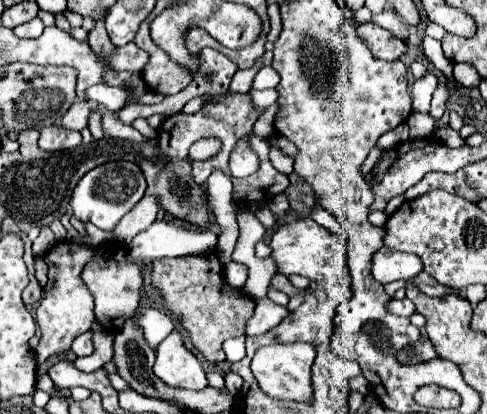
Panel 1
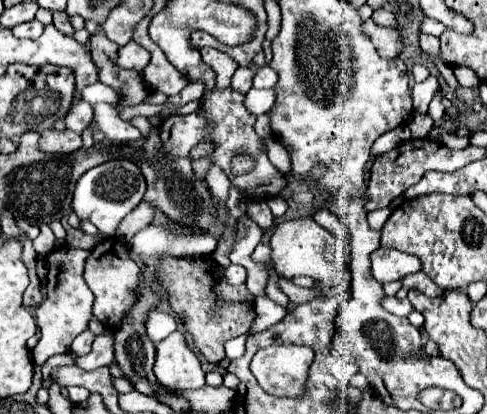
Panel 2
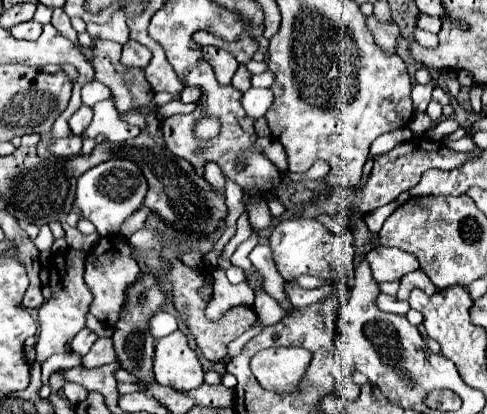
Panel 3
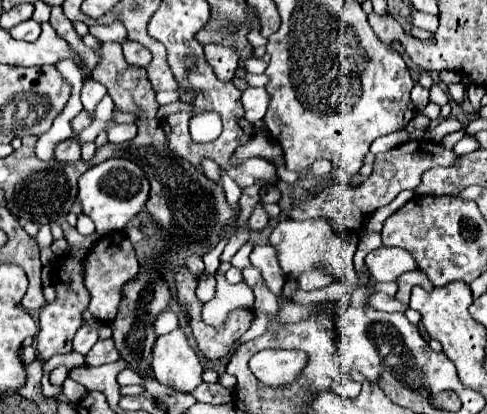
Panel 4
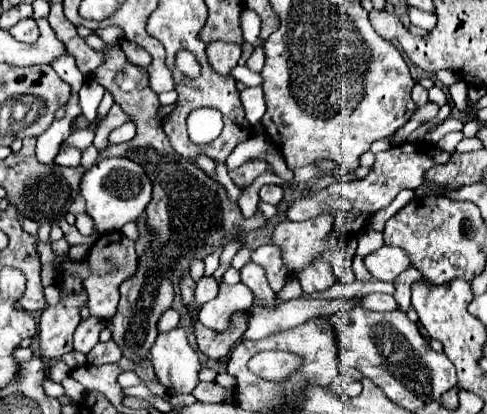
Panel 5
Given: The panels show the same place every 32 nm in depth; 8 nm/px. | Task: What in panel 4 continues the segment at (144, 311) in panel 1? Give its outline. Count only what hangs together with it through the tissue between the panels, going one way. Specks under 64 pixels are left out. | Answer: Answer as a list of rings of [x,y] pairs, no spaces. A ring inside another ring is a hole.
[[[170,310],[162,312],[154,322],[154,330],[156,330],[158,336],[162,336],[166,332],[172,332],[174,328],[178,328],[178,316],[174,312],[170,312]]]

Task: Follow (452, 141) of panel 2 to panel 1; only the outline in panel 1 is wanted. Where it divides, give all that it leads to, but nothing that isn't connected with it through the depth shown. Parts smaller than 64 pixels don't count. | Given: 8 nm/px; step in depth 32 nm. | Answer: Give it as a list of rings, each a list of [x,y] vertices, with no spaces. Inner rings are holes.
[[[438,128],[436,130],[436,138],[442,144],[446,144],[448,148],[462,148],[466,144],[466,140],[460,138],[460,134],[456,130],[452,130],[452,128]]]

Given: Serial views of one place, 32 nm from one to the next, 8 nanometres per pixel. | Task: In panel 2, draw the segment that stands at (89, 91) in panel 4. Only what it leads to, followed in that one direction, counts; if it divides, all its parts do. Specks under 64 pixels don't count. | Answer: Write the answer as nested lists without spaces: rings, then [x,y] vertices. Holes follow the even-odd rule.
[[[96,82],[96,84],[90,84],[90,86],[86,86],[86,88],[82,90],[82,100],[88,102],[90,106],[94,106],[96,102],[108,102],[108,104],[112,104],[112,106],[116,108],[118,96],[116,96],[116,92],[114,92],[112,88],[108,88],[106,84]]]

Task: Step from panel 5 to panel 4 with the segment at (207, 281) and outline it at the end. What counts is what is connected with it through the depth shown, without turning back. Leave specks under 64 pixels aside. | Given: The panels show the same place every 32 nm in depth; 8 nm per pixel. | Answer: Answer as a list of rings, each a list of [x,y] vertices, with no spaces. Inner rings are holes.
[[[202,274],[196,292],[198,292],[198,298],[200,298],[202,302],[212,300],[214,294],[216,294],[216,278],[214,278],[214,276],[206,276],[206,274]]]

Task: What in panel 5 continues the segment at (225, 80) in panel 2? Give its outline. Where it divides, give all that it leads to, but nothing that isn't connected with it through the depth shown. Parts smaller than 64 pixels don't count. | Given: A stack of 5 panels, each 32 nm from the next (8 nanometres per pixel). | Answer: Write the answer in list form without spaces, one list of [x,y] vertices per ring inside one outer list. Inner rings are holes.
[[[214,40],[206,46],[208,52],[208,60],[214,66],[216,72],[226,74],[228,68],[232,68],[232,64],[236,64],[240,60],[240,46],[232,44],[232,42],[222,42],[222,40]]]

